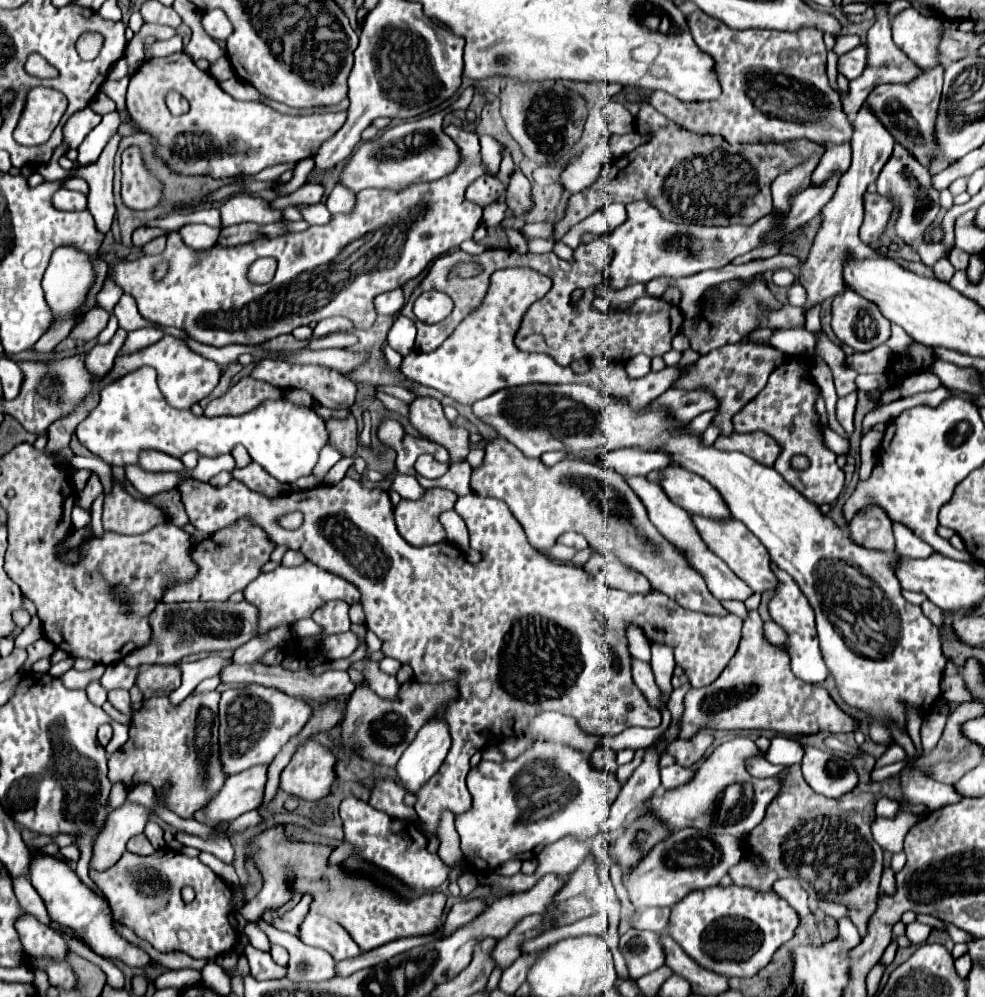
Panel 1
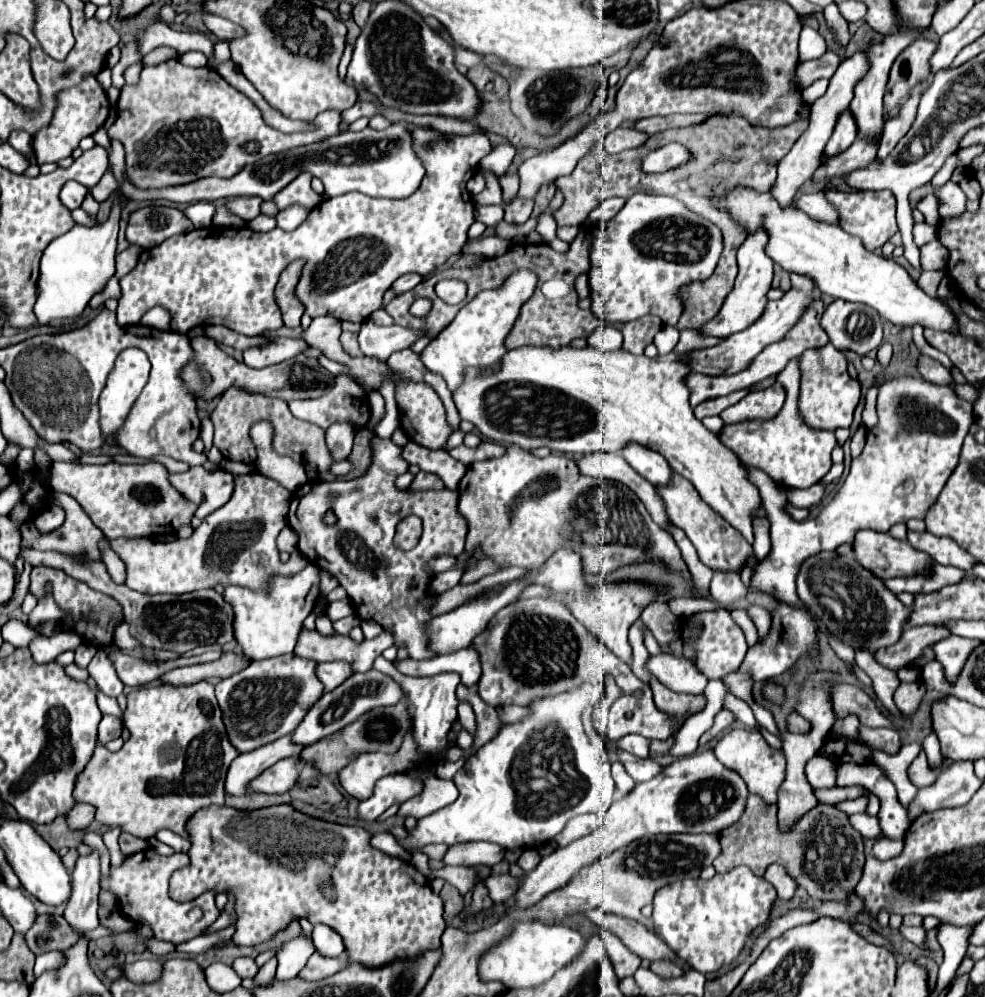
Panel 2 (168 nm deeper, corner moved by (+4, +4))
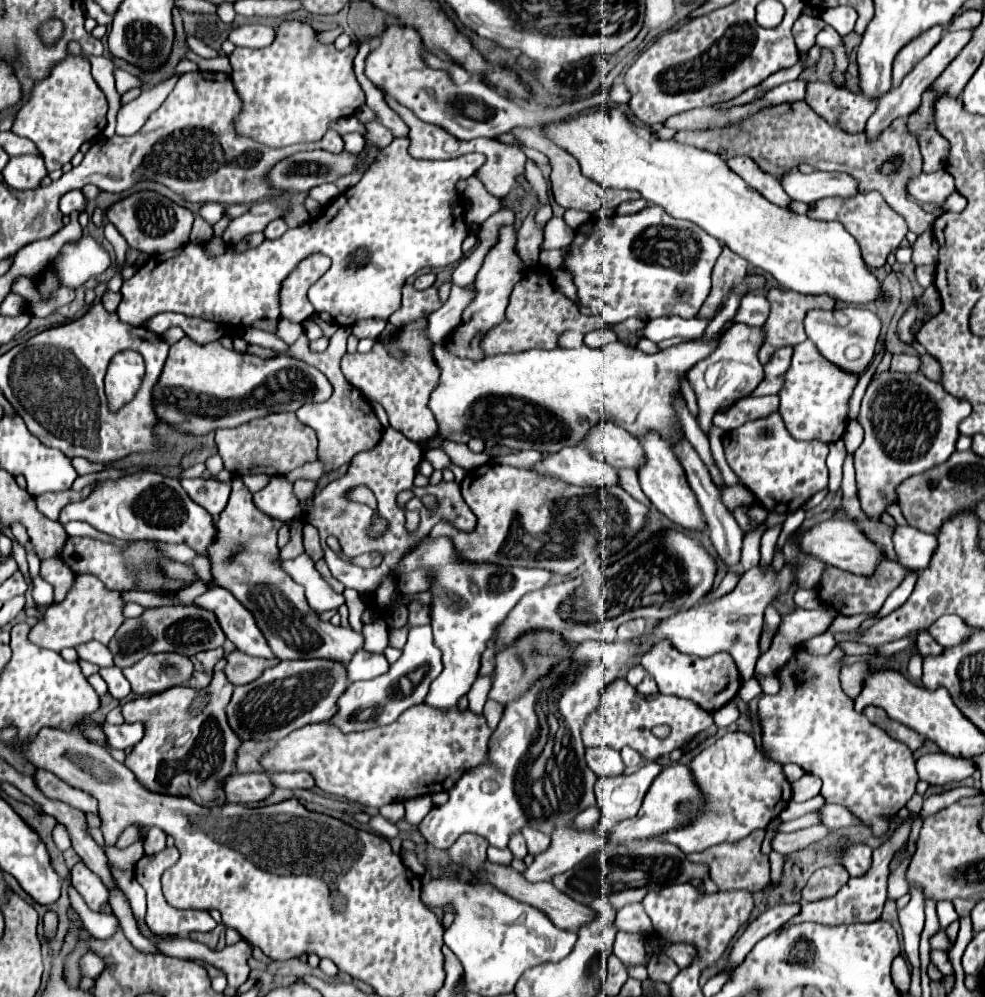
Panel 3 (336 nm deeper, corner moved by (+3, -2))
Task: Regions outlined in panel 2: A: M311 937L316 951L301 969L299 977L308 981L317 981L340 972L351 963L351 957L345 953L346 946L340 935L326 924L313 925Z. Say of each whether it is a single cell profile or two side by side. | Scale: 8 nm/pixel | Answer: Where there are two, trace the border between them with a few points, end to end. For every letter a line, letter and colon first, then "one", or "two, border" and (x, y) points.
A: two, border (317, 952), (319, 951), (323, 955), (328, 956), (345, 953)

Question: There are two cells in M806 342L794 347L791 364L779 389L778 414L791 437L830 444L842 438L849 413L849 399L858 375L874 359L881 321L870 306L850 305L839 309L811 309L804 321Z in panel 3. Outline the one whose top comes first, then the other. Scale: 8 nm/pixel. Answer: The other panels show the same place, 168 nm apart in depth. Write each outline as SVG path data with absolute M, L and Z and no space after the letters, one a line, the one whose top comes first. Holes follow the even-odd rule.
M850 305L839 309L811 309L805 315L805 335L814 344L819 355L845 373L859 375L874 359L881 321L870 306Z
M809 339L794 347L791 364L779 389L778 414L791 437L800 441L817 440L830 444L842 438L849 413L849 399L858 375L845 373L821 357Z

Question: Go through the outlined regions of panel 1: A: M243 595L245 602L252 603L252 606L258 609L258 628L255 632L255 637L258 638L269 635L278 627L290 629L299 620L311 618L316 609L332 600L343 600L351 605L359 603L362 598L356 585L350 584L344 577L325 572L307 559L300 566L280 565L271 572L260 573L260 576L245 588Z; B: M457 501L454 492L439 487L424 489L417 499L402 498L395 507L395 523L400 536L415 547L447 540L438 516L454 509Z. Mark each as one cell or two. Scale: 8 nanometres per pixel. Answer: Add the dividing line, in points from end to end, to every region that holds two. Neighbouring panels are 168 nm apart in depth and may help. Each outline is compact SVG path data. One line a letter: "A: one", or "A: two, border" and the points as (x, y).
A: one
B: one

